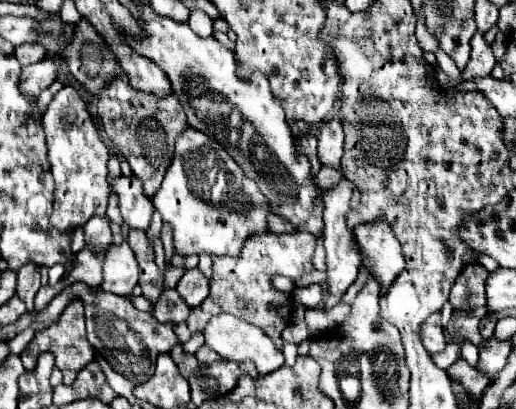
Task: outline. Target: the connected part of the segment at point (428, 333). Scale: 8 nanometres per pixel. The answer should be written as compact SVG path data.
M433 313L429 315L423 323L421 323L421 331L419 331L421 343L429 353L439 353L447 347L445 337L443 337L443 325L441 325L441 313Z

